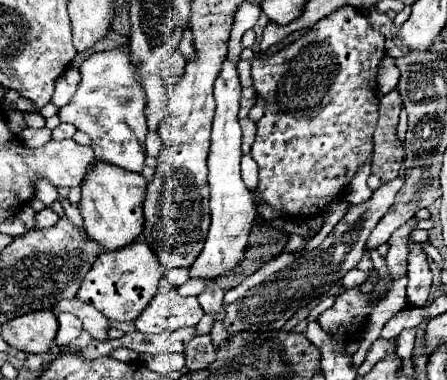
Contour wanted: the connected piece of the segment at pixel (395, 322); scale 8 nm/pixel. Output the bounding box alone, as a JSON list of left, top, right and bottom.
[382,312,426,340]

